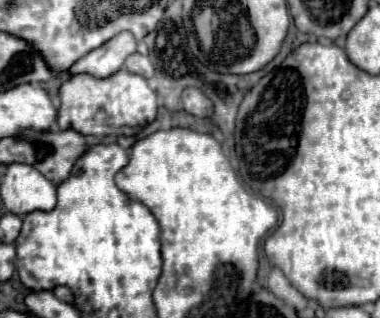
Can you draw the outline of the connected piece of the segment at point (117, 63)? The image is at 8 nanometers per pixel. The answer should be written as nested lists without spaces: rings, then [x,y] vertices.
[[[129,31],[119,33],[115,39],[109,39],[103,43],[103,47],[97,47],[95,51],[87,53],[83,59],[79,59],[71,67],[71,75],[75,73],[89,73],[93,77],[111,77],[119,69],[123,69],[123,63],[129,55],[137,51],[137,41]]]

